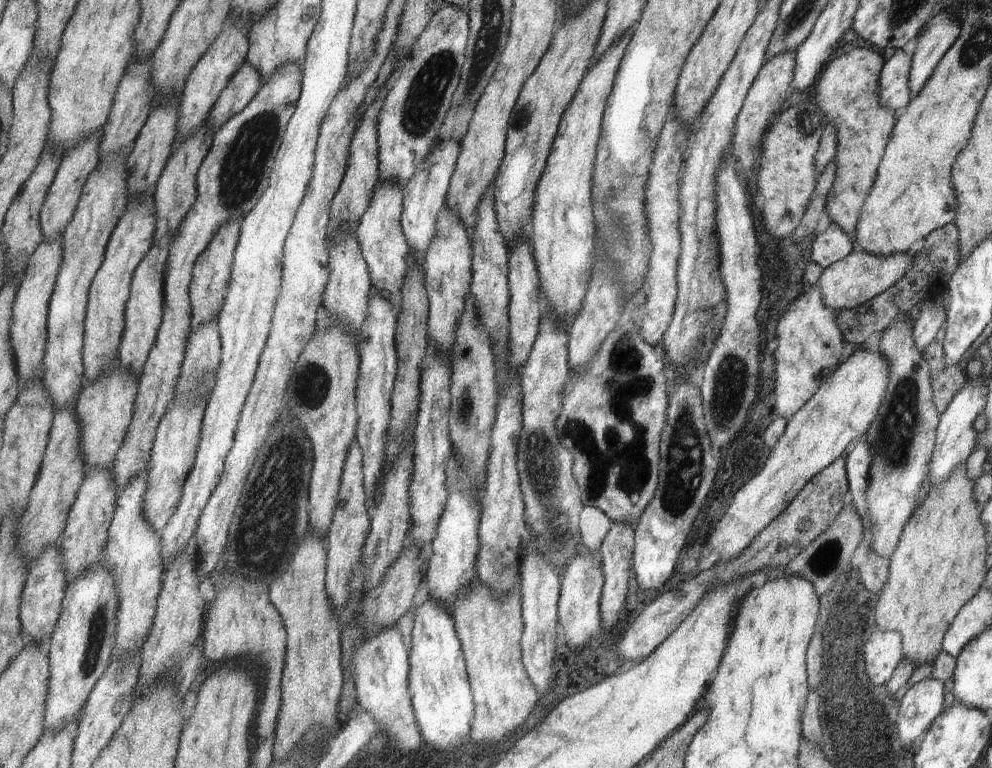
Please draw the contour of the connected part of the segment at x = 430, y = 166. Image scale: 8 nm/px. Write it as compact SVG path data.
M461 141L438 142L431 154L425 159L423 166L404 188L402 227L411 247L413 256L421 265L425 264L428 248L435 235L438 235L440 213L446 208L446 200L450 190L450 182L458 166L461 152Z

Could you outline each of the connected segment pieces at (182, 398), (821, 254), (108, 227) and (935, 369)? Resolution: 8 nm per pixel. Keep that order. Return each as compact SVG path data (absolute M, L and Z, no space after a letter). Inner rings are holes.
M218 318L206 324L205 327L191 334L186 347L186 360L183 360L182 376L179 376L178 392L175 401L170 405L167 415L159 424L155 436L152 460L148 465L149 488L145 494L146 509L143 516L153 530L162 532L170 524L171 518L177 514L179 504L183 500L183 490L191 472L202 440L204 418L207 412L210 396L201 392L203 380L207 376L218 374L222 364L222 338Z
M831 222L824 232L813 238L809 260L825 268L847 256L853 249L853 242L847 234Z
M112 156L103 161L89 175L85 183L74 219L62 236L65 257L59 271L54 295L50 300L48 343L44 360L44 380L53 397L55 410L65 409L79 402L84 390L84 340L90 288L106 258L106 248L118 227L129 203L129 160Z
M933 339L925 346L923 360L928 366L928 378L932 388L932 401L940 415L952 396L966 383L967 375L957 365L944 362L942 343Z

